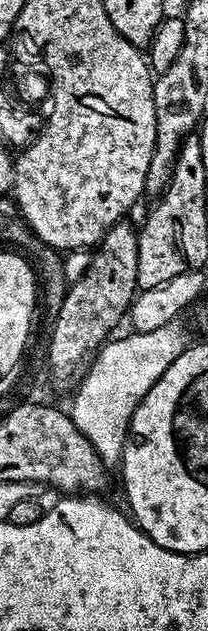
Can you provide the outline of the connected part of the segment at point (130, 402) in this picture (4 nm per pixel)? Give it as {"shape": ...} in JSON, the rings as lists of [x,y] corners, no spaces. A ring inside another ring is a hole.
{"shape":[[[181,322],[160,325],[160,329],[134,331],[130,335],[111,338],[98,348],[89,360],[82,384],[74,391],[74,400],[68,406],[71,421],[88,437],[92,449],[100,457],[107,469],[114,469],[122,462],[122,451],[130,433],[130,422],[140,405],[140,401],[156,385],[160,377],[184,353],[188,346],[186,331]]]}

